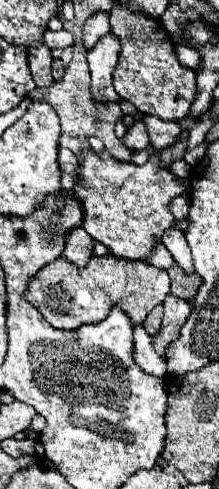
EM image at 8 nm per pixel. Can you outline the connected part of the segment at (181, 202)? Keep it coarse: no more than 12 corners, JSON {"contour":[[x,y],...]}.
{"contour":[[186,195],[172,201],[176,219],[186,219],[190,201]]}

